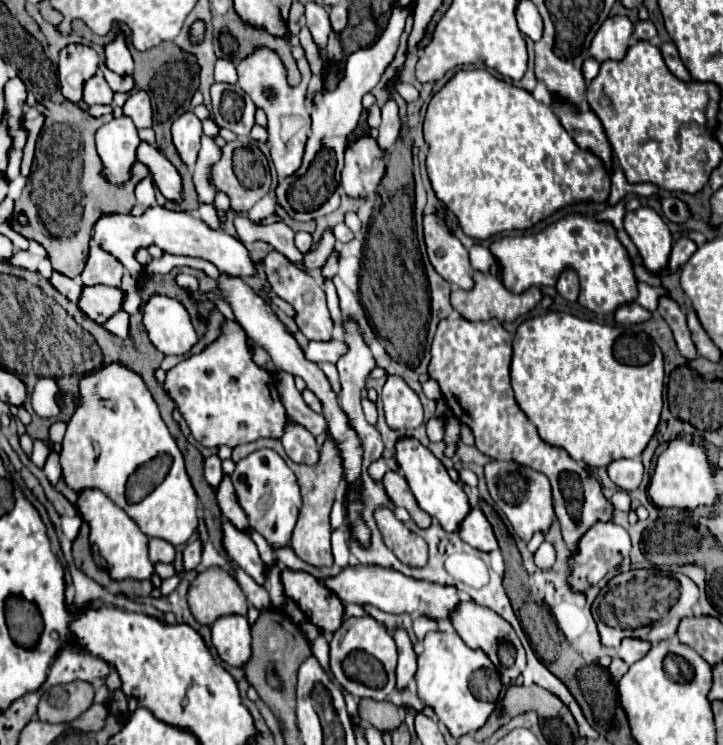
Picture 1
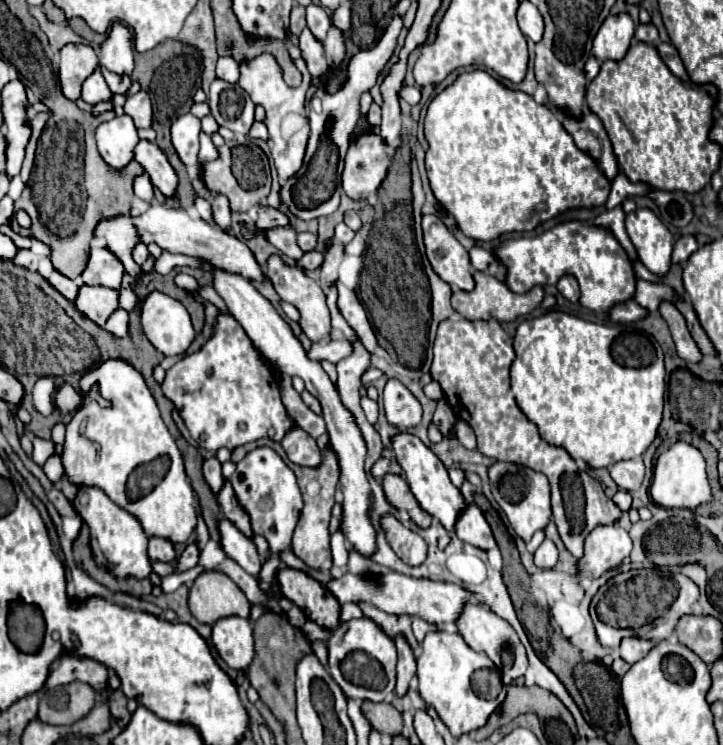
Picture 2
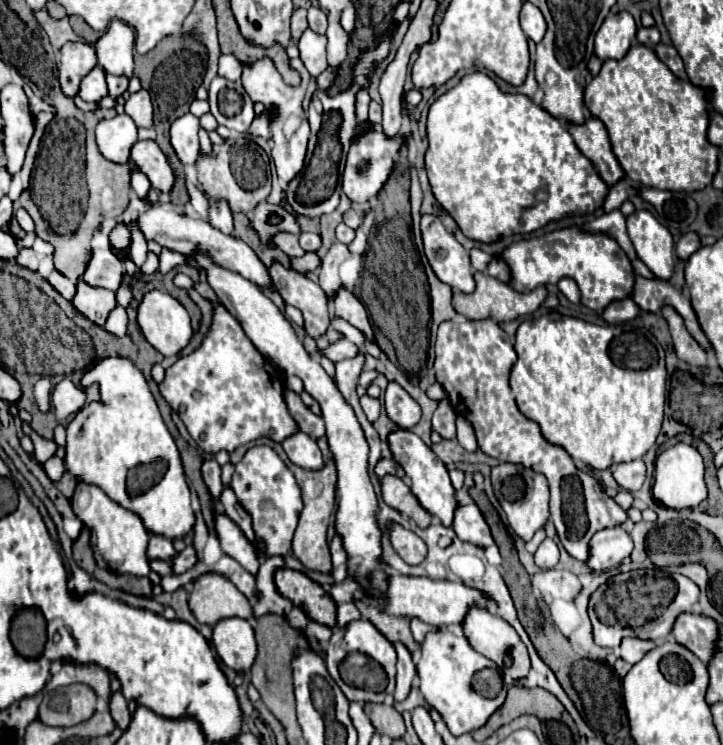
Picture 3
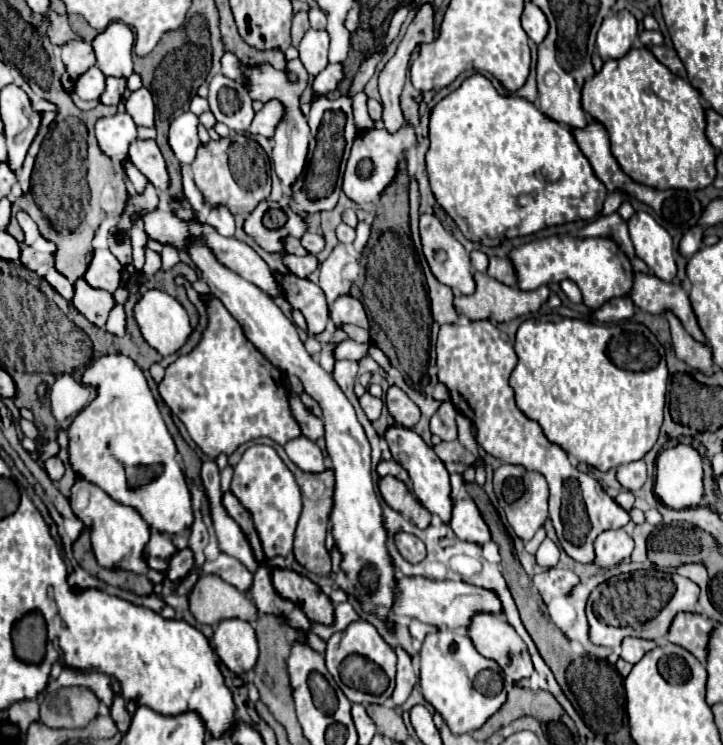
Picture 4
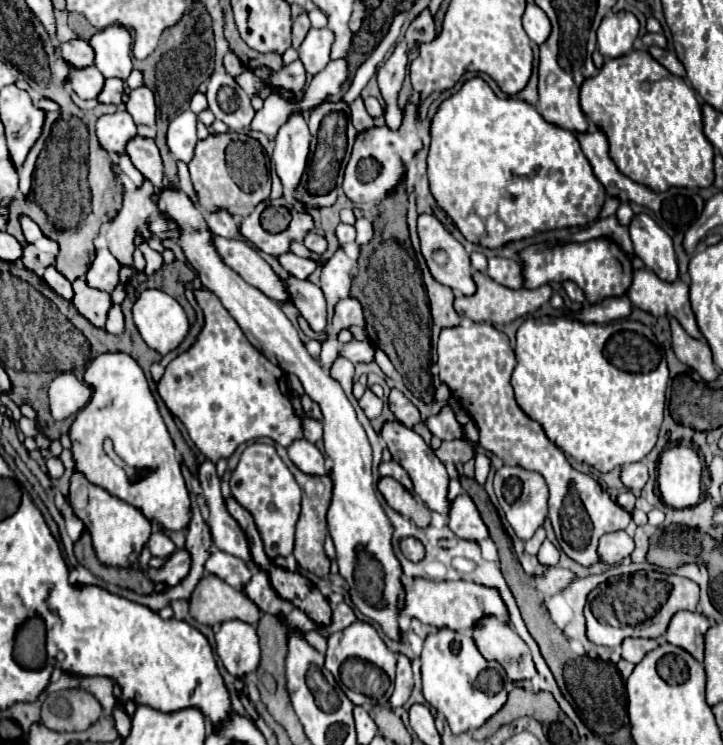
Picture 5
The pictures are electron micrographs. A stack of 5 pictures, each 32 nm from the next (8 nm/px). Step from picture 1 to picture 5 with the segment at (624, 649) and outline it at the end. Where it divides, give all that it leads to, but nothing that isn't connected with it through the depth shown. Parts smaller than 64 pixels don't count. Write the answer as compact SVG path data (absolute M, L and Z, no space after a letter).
M628 638L622 644L622 658L638 664L656 646L658 646L658 640L652 640L652 638Z

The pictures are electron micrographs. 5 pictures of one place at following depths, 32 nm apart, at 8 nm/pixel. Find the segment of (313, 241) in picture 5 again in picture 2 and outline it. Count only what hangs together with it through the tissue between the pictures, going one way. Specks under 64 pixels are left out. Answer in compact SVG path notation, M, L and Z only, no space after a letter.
M310 232L298 234L298 246L300 246L304 252L310 252L312 248L316 248L316 244L318 244L318 236L316 236L316 234L310 234Z

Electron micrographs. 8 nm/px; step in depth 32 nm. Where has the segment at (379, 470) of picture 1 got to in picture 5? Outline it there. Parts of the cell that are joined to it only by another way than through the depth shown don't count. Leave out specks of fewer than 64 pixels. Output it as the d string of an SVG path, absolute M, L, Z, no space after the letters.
M382 462L380 464L380 474L382 476L392 476L392 478L396 478L408 492L412 492L412 482L410 482L410 478L406 476L406 472L404 472L404 468L398 464L398 462Z

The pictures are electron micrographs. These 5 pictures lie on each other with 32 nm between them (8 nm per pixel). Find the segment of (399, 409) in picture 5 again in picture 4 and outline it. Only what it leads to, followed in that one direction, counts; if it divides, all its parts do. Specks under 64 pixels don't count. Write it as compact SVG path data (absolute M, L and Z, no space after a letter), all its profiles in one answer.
M390 386L388 396L386 396L386 406L390 414L394 416L396 424L404 428L412 428L420 420L420 410L418 406L396 386Z

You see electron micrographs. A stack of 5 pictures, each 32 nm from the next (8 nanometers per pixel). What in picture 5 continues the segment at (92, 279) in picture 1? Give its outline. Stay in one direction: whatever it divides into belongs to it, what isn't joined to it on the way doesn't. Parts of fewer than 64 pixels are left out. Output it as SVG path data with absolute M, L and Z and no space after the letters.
M104 238L96 240L96 258L86 274L86 282L90 288L112 292L118 284L118 270L120 262L108 252Z

